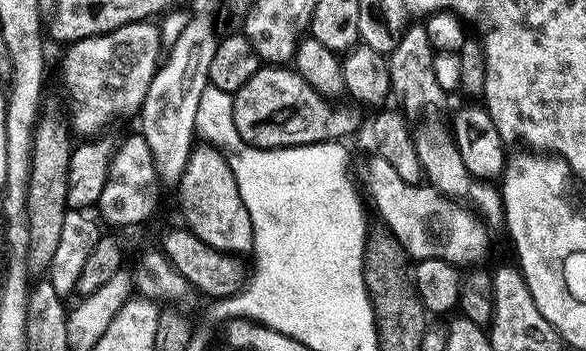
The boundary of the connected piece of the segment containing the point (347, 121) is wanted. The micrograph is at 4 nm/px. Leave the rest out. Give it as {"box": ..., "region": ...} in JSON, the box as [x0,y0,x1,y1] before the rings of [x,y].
{"box":[232,64,358,150],"region":[[[266,64],[234,94],[232,104],[232,120],[236,124],[236,132],[248,143],[261,150],[280,150],[283,146],[307,146],[317,142],[336,142],[346,140],[346,137],[358,126],[358,114],[355,107],[338,106],[329,98],[325,98],[316,88],[312,88],[298,75],[297,70],[287,68],[282,64]]]}

